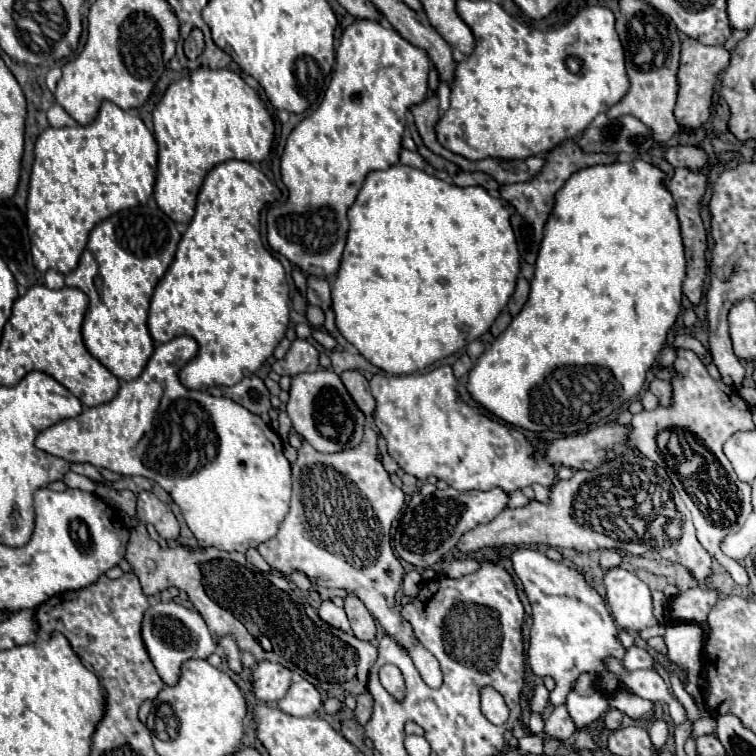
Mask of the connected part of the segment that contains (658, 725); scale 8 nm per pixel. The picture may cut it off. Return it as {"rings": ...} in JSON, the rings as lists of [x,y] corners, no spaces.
{"rings":[[[657,719],[657,721],[649,727],[649,735],[651,735],[653,745],[657,747],[655,751],[659,753],[659,751],[661,751],[661,747],[665,745],[665,741],[669,739],[669,725],[667,725],[663,719]]]}

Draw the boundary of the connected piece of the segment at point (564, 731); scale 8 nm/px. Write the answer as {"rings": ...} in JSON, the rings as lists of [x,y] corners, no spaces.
{"rings":[[[563,705],[553,709],[553,713],[547,717],[545,727],[543,727],[543,735],[557,741],[569,739],[575,731],[577,729],[575,725],[571,725],[571,717],[567,717],[567,709],[563,709]]]}

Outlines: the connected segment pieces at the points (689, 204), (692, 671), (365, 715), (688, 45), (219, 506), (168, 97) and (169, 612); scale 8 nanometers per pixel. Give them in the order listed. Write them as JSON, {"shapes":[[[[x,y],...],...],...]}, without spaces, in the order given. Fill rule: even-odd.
{"shapes":[[[[711,165],[699,169],[699,171],[691,171],[687,167],[679,167],[675,169],[675,175],[665,183],[665,189],[671,193],[673,201],[675,201],[675,209],[677,209],[677,217],[679,217],[679,225],[681,225],[681,237],[683,237],[683,245],[685,245],[685,259],[687,259],[687,277],[683,281],[683,293],[687,295],[687,299],[697,305],[701,301],[703,295],[703,281],[705,281],[705,273],[707,273],[707,261],[705,261],[705,249],[707,249],[707,233],[701,221],[701,201],[705,195],[705,185],[707,185],[707,175],[711,171]]],[[[675,623],[667,625],[665,643],[669,649],[669,659],[687,669],[685,689],[695,699],[701,699],[701,679],[703,679],[703,627],[699,623]]],[[[369,691],[357,695],[357,709],[355,709],[355,719],[365,725],[371,719],[373,713],[373,697],[369,695]]],[[[685,39],[681,45],[681,63],[679,63],[679,89],[677,89],[677,103],[675,103],[675,119],[683,129],[701,127],[711,115],[711,95],[713,85],[719,73],[727,67],[729,51],[725,47],[707,47],[695,39]]],[[[187,335],[157,345],[143,373],[133,381],[121,383],[117,395],[109,403],[85,407],[77,417],[63,419],[43,429],[35,439],[35,447],[69,463],[91,463],[119,475],[143,475],[159,483],[179,505],[187,527],[193,531],[201,547],[245,553],[249,547],[257,547],[275,537],[279,525],[289,513],[291,467],[285,459],[281,437],[263,423],[259,415],[253,415],[227,397],[213,397],[205,391],[191,391],[181,385],[177,373],[181,365],[197,355],[197,351],[197,341]]],[[[199,67],[191,71],[187,77],[173,81],[163,99],[153,109],[153,133],[159,145],[157,157],[157,177],[153,197],[163,213],[167,213],[175,223],[191,221],[191,213],[195,213],[195,193],[199,193],[199,185],[203,177],[219,165],[219,161],[229,161],[231,157],[239,157],[241,161],[261,161],[269,155],[273,143],[273,119],[263,107],[259,95],[231,69],[209,69]]],[[[159,601],[159,603],[151,605],[143,615],[141,635],[143,635],[143,643],[149,651],[149,657],[165,685],[175,685],[175,681],[179,679],[179,667],[183,661],[195,659],[195,657],[207,659],[217,649],[201,613],[195,609],[187,609],[175,601],[167,601],[167,603]]]]}

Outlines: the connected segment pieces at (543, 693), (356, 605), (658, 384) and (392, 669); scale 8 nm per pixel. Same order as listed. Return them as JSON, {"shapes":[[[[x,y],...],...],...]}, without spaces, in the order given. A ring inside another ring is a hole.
{"shapes":[[[[537,681],[537,687],[535,687],[535,695],[533,695],[533,713],[543,713],[543,709],[547,707],[547,697],[549,697],[549,691],[547,687],[543,685],[543,681]]],[[[349,593],[345,597],[345,613],[351,621],[351,629],[353,629],[357,639],[363,639],[363,641],[373,641],[375,639],[375,635],[377,635],[375,619],[371,617],[369,609],[365,607],[365,603],[357,595]]],[[[653,379],[651,381],[651,391],[657,395],[659,401],[663,401],[663,405],[667,405],[667,401],[671,401],[671,383],[669,381]]],[[[383,665],[379,669],[379,677],[385,689],[389,689],[395,697],[403,697],[403,675],[395,665]]]]}

